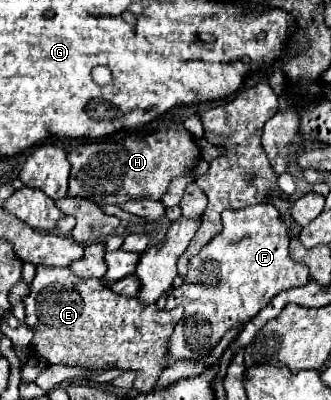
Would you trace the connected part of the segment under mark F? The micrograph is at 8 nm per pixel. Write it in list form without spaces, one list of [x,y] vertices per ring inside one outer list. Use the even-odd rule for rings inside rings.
[[[257,203],[245,209],[237,211],[223,211],[223,231],[207,243],[199,255],[195,255],[189,261],[189,273],[183,279],[183,285],[179,289],[173,289],[167,295],[167,305],[165,309],[175,309],[179,305],[185,307],[183,317],[175,325],[175,331],[167,343],[167,355],[169,363],[175,361],[197,361],[209,355],[213,347],[223,339],[223,335],[231,327],[243,327],[251,317],[255,317],[277,293],[283,289],[293,289],[309,283],[309,269],[301,263],[295,263],[289,259],[289,233],[283,221],[279,219],[279,213],[273,205],[267,203]]]

